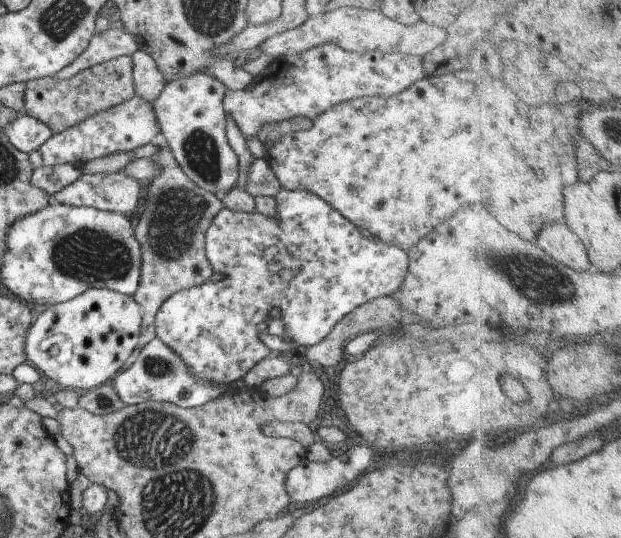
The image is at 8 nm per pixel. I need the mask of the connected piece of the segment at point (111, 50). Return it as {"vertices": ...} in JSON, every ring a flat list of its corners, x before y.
{"vertices":[[110,25,105,33,94,33,87,47,53,77,64,80,95,64,119,56,131,56,137,50,137,44,123,28,112,28]]}

